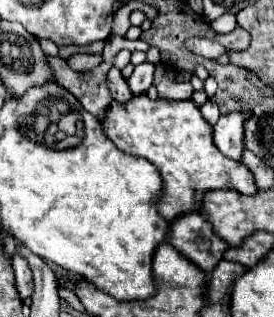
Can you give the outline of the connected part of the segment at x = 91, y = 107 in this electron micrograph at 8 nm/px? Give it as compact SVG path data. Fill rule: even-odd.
M111 36L111 38L107 40L107 50L103 52L103 62L101 62L97 68L89 70L89 72L75 72L75 70L71 70L69 64L67 64L67 60L63 60L63 58L59 58L59 56L47 58L47 60L49 60L49 66L51 66L53 72L55 72L57 82L59 82L65 90L69 90L69 92L81 102L81 106L83 106L87 112L91 112L93 116L97 116L99 120L105 120L105 118L107 118L109 106L111 106L111 102L113 102L111 94L107 92L105 78L107 78L107 72L111 70L113 60L115 60L115 56L117 56L119 50L129 50L129 52L143 50L143 52L147 52L147 50L149 50L149 44L145 44L143 40L127 40L127 38L123 38L123 36Z

